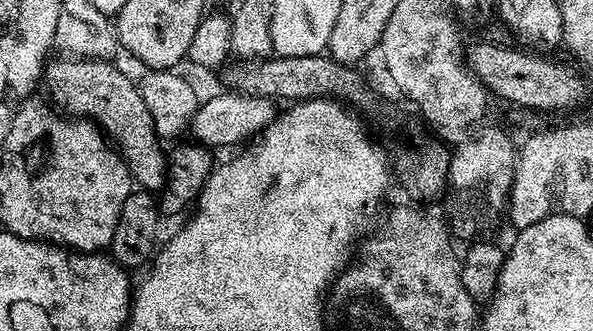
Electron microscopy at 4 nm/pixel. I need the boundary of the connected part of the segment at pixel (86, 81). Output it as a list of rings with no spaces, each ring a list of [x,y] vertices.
[[[83,59],[49,60],[42,70],[42,85],[48,88],[52,96],[51,104],[61,114],[71,115],[76,119],[91,119],[100,126],[101,130],[114,142],[115,148],[123,157],[132,173],[133,182],[148,191],[163,190],[169,176],[169,158],[162,146],[162,138],[156,133],[154,119],[150,119],[150,111],[140,94],[140,86],[135,80],[131,81],[122,70],[112,61],[85,61]]]

